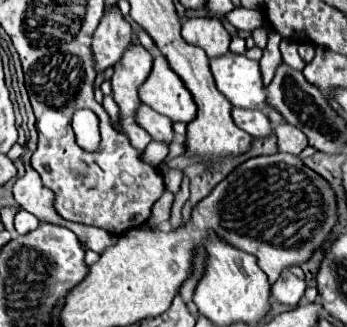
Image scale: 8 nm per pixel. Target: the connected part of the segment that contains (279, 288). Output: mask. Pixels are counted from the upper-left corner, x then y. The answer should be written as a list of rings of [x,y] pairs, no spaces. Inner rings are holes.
[[[284,270],[276,280],[276,284],[272,286],[272,298],[276,298],[282,304],[296,306],[302,300],[304,290],[306,290],[304,280],[296,278],[290,270]]]

